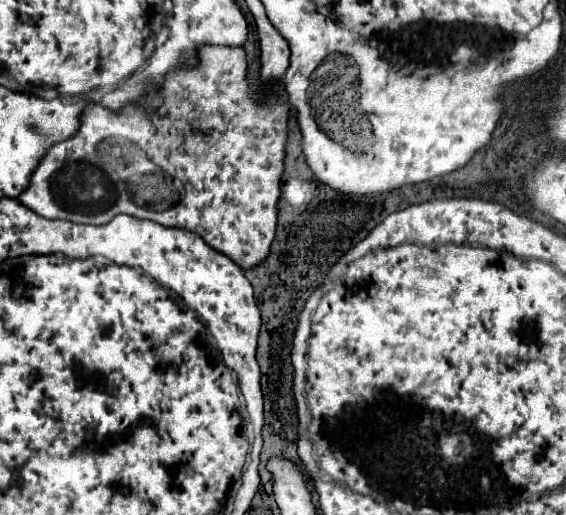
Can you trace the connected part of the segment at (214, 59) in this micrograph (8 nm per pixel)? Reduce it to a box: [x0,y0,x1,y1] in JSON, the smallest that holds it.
[20,45,288,269]

